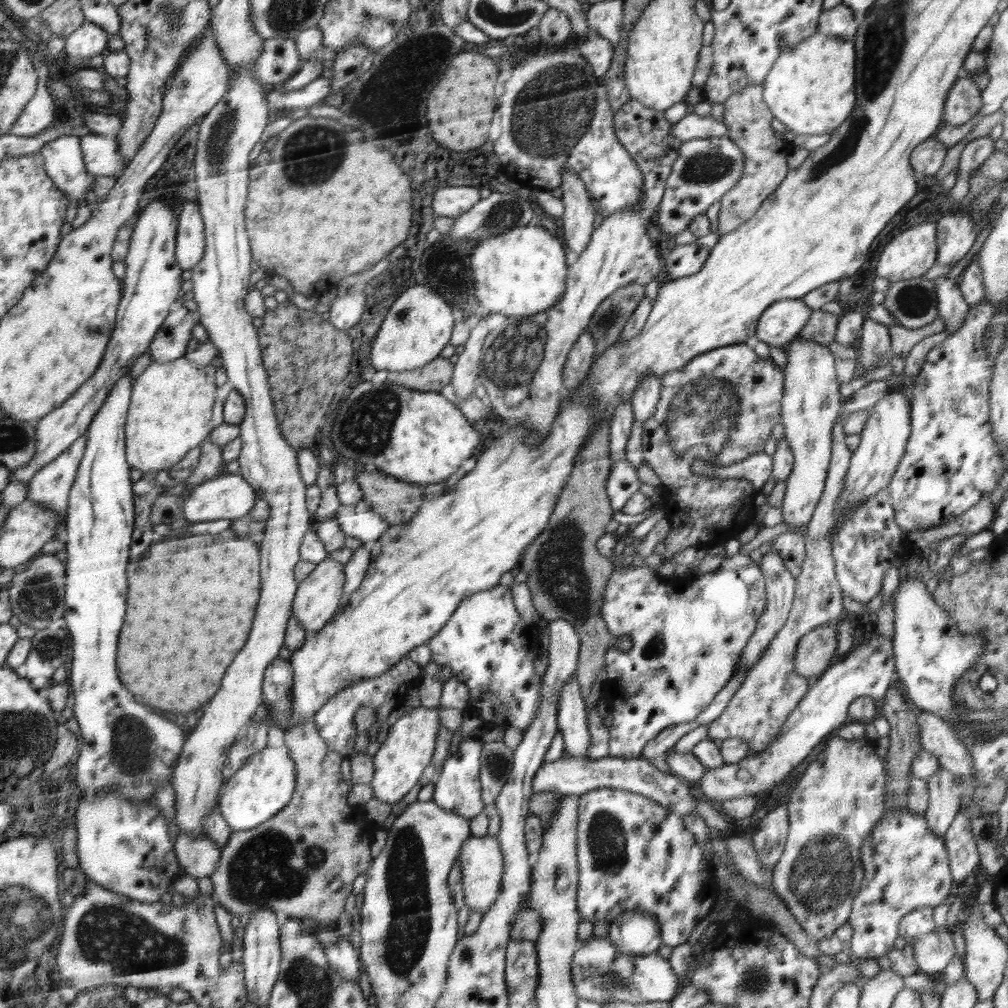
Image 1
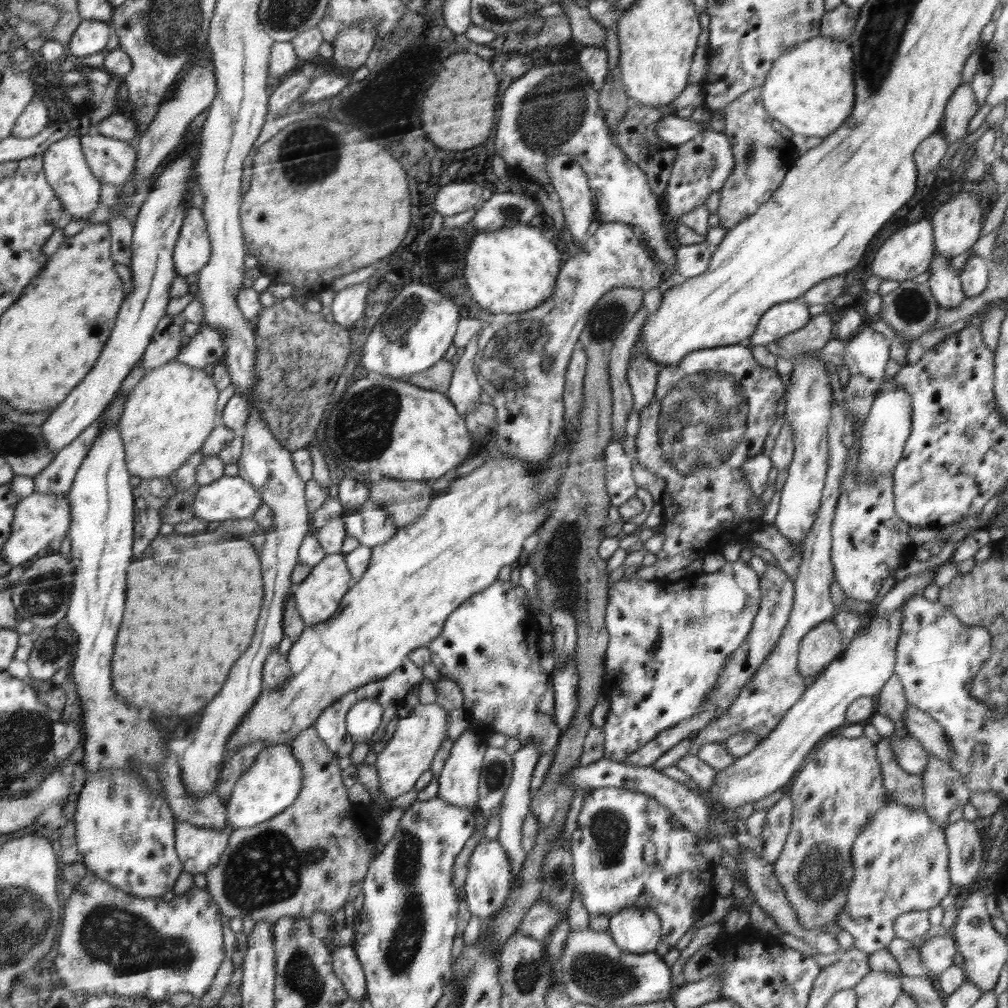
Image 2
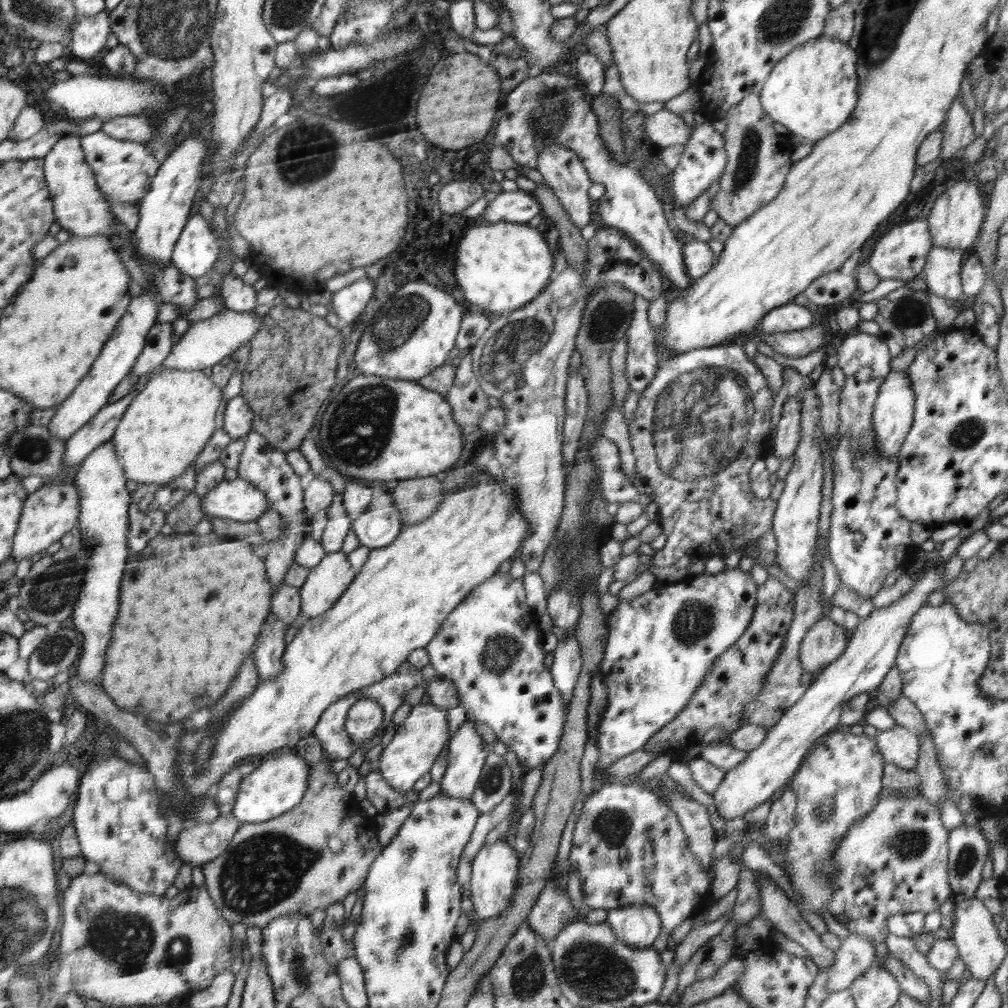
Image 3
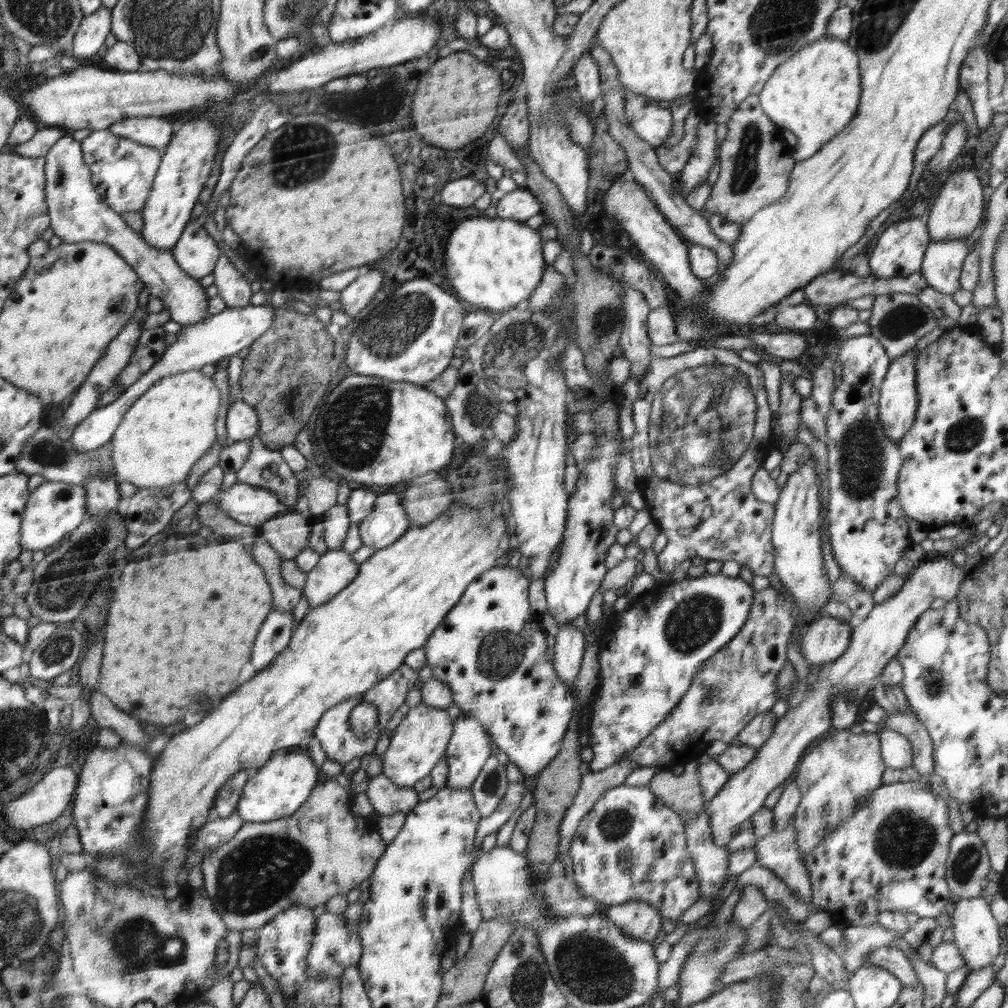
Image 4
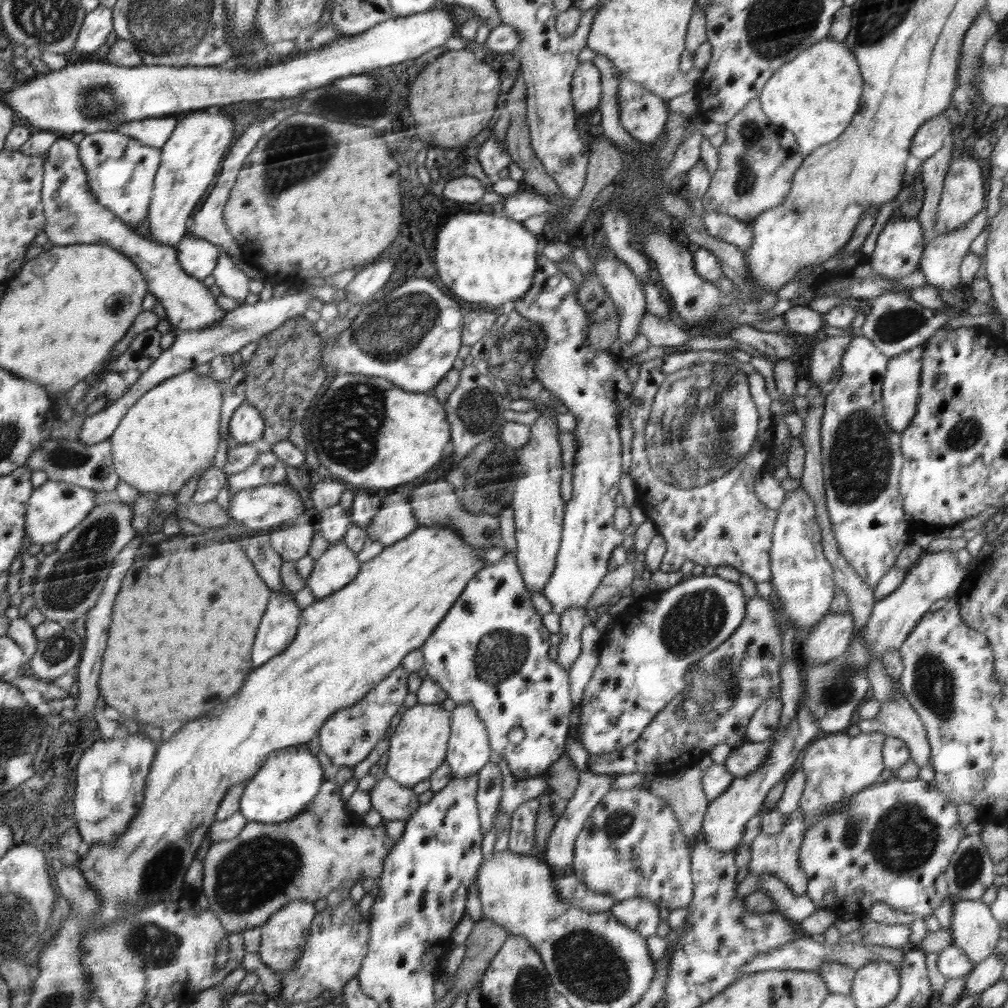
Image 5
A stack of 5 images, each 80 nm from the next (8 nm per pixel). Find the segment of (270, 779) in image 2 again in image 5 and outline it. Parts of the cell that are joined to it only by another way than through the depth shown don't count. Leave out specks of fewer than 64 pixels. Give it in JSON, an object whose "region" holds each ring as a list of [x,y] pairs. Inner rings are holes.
{"region":[[[287,750],[275,751],[263,764],[261,769],[245,784],[241,796],[239,811],[248,822],[257,823],[283,823],[294,819],[302,810],[306,809],[317,797],[322,784],[322,766],[318,758],[312,756],[310,751]]]}

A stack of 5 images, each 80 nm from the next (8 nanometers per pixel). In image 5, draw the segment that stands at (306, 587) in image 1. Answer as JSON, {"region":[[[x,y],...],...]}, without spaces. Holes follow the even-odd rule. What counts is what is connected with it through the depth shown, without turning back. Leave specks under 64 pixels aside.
{"region":[[[344,541],[329,543],[322,556],[315,560],[312,573],[308,576],[308,588],[315,600],[326,599],[352,583],[362,570],[362,564]]]}

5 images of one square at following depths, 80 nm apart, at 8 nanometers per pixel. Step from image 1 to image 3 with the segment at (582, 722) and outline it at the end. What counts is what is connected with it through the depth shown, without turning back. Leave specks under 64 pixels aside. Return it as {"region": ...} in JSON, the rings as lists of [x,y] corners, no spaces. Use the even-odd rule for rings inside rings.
{"region":[[[497,573],[494,576],[490,576],[484,584],[475,586],[475,589],[472,589],[469,595],[452,609],[452,612],[446,617],[446,620],[441,624],[438,632],[434,635],[434,638],[425,646],[429,656],[429,663],[432,664],[432,668],[436,670],[436,678],[450,679],[454,683],[458,691],[458,704],[466,709],[467,721],[484,722],[486,726],[492,728],[494,734],[497,736],[497,740],[502,740],[507,748],[510,748],[510,750],[516,754],[519,762],[525,764],[528,771],[545,765],[557,751],[564,730],[564,723],[566,722],[565,717],[570,708],[569,704],[573,695],[574,685],[577,683],[582,666],[580,643],[574,635],[572,637],[566,637],[565,635],[562,637],[560,635],[559,643],[553,650],[553,663],[549,667],[544,664],[546,653],[542,650],[542,640],[543,635],[538,628],[537,619],[530,612],[526,602],[525,588],[522,584],[522,579],[512,578],[509,574]]]}

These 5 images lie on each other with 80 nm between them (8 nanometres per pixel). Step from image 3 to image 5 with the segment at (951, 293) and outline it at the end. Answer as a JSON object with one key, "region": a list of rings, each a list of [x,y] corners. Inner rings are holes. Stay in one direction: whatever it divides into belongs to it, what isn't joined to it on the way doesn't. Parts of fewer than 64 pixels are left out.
{"region":[[[986,209],[978,211],[963,227],[948,234],[940,234],[924,247],[919,270],[924,273],[928,284],[952,290],[960,286],[959,268],[970,245],[982,234],[986,226]]]}

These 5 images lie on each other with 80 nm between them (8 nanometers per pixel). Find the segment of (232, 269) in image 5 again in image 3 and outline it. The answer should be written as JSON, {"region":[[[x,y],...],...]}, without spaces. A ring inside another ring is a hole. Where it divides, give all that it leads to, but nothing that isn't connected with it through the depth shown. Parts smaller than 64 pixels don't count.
{"region":[[[234,273],[227,276],[223,284],[222,295],[223,300],[226,300],[226,308],[230,310],[247,313],[256,308],[256,290]]]}

